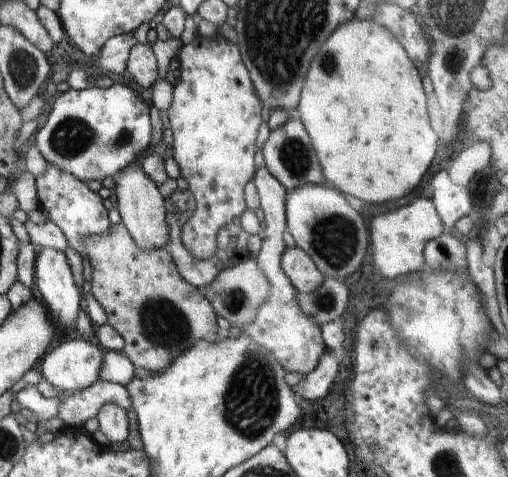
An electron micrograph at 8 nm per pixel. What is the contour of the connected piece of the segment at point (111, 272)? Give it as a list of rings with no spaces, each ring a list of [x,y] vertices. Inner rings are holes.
[[[123,222],[106,237],[87,238],[94,281],[91,292],[107,313],[111,325],[124,340],[122,353],[134,368],[162,373],[195,341],[217,342],[217,318],[202,291],[191,286],[178,272],[167,249],[143,250]]]

